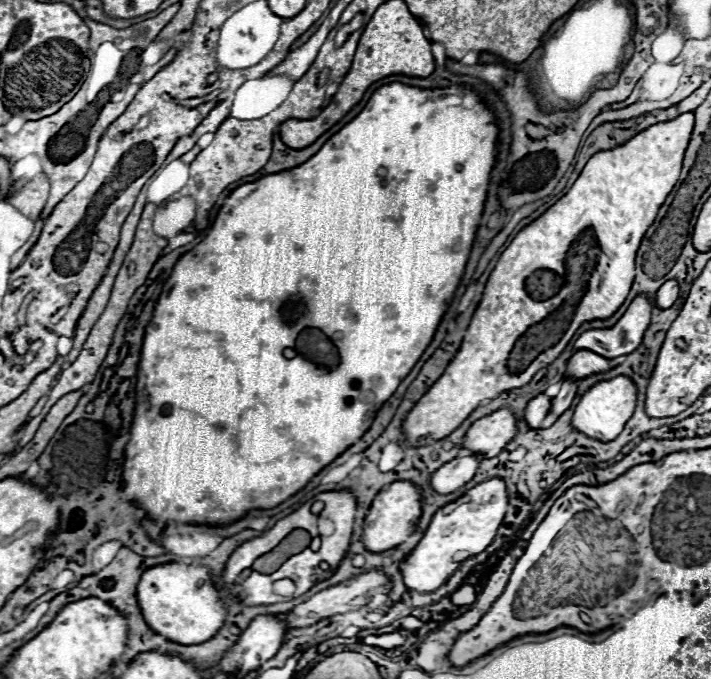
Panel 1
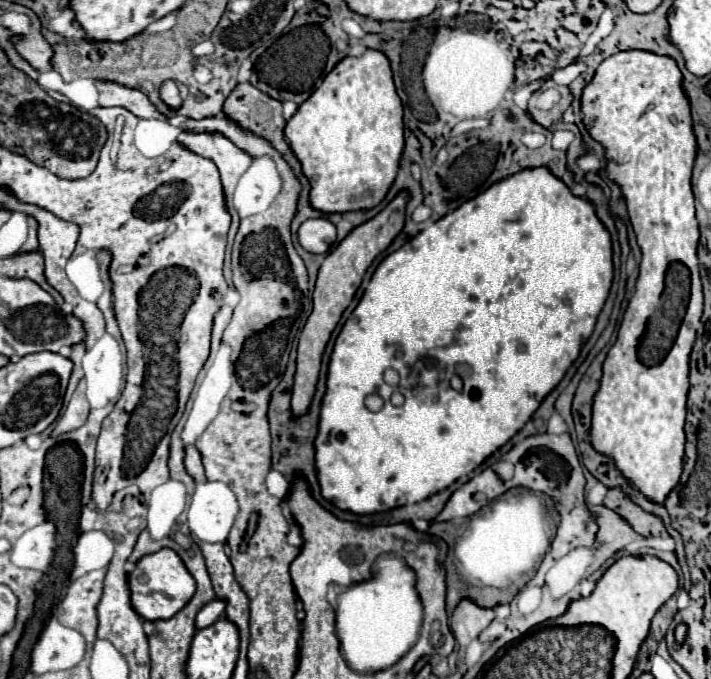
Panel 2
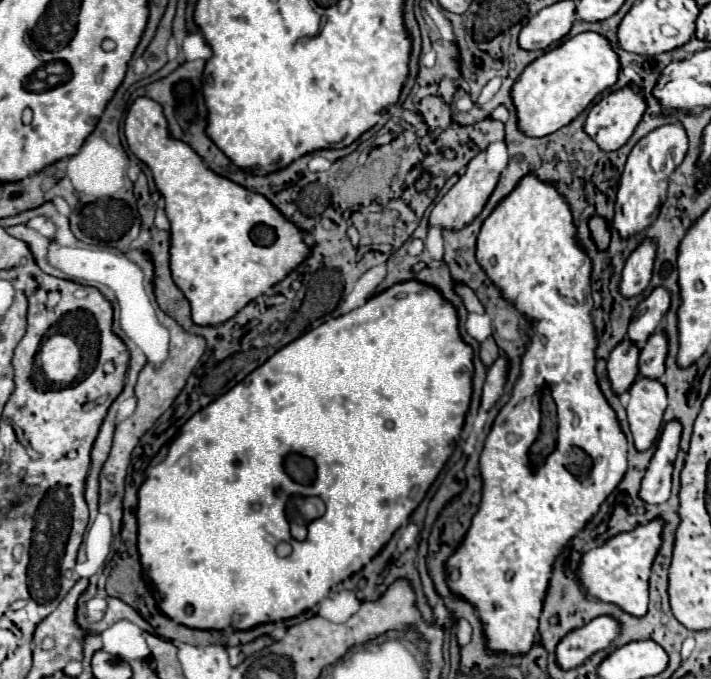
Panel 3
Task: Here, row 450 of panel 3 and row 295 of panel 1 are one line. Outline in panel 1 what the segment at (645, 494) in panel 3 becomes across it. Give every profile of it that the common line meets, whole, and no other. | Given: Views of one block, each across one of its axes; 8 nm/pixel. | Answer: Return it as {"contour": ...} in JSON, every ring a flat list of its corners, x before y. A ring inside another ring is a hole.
{"contour":[[668,280,668,282,664,282,660,288,658,288,658,292,656,292,656,306,660,308,660,310,666,310,668,306,672,306,674,302,676,302,676,298,678,298,678,282,676,280]]}

